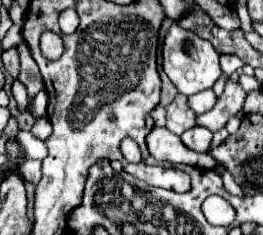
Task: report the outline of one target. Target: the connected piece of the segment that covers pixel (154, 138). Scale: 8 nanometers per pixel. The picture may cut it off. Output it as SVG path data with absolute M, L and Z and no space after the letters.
M152 128L148 138L148 152L150 156L154 156L160 162L172 162L172 164L190 164L190 166L198 166L198 168L206 168L212 170L216 166L216 162L210 158L210 154L198 154L188 150L182 140L178 136L174 136L172 132L168 132L166 128Z

